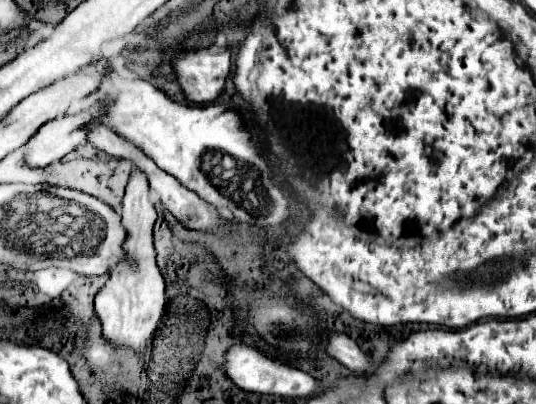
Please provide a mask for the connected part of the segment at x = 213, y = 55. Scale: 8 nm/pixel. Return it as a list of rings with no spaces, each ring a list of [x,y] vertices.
[[[209,46],[209,48],[201,48],[197,52],[187,52],[181,54],[173,60],[173,68],[177,72],[179,84],[185,92],[185,96],[195,102],[195,104],[205,104],[205,102],[213,102],[225,88],[225,80],[231,74],[231,50],[229,48],[219,48],[219,46]]]

